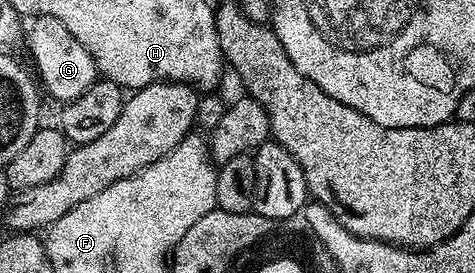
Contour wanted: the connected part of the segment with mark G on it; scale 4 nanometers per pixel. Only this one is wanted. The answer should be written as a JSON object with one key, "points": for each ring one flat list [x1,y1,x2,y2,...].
{"points":[[39,16,31,19,29,24,24,42,30,46,30,54,34,58,32,66,45,95,49,99,51,96,52,99,58,100,57,102,80,98,80,94,84,94,84,90,88,90,88,86,92,86,100,76,92,54,88,54,88,50,80,46,76,34,70,33,68,26,64,26,64,22,56,18]]}

